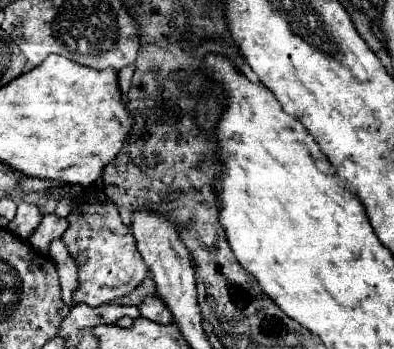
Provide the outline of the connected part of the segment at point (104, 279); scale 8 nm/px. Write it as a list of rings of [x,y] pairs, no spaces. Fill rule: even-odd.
[[[93,193],[93,195],[97,195],[97,203],[85,199],[67,217],[69,229],[61,239],[69,247],[69,253],[73,253],[73,257],[77,259],[77,267],[79,267],[81,285],[75,291],[73,301],[97,307],[131,293],[149,273],[135,245],[135,237],[131,229],[123,225],[119,217],[117,205],[101,193]]]

